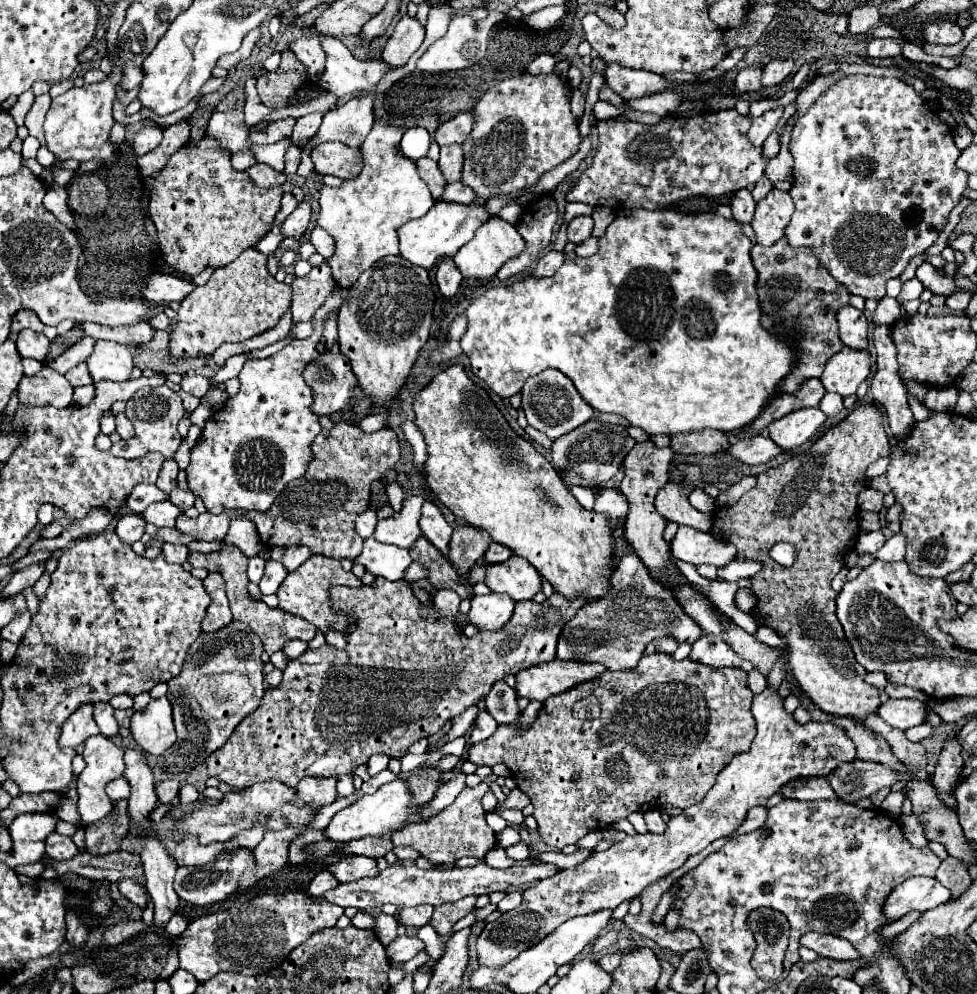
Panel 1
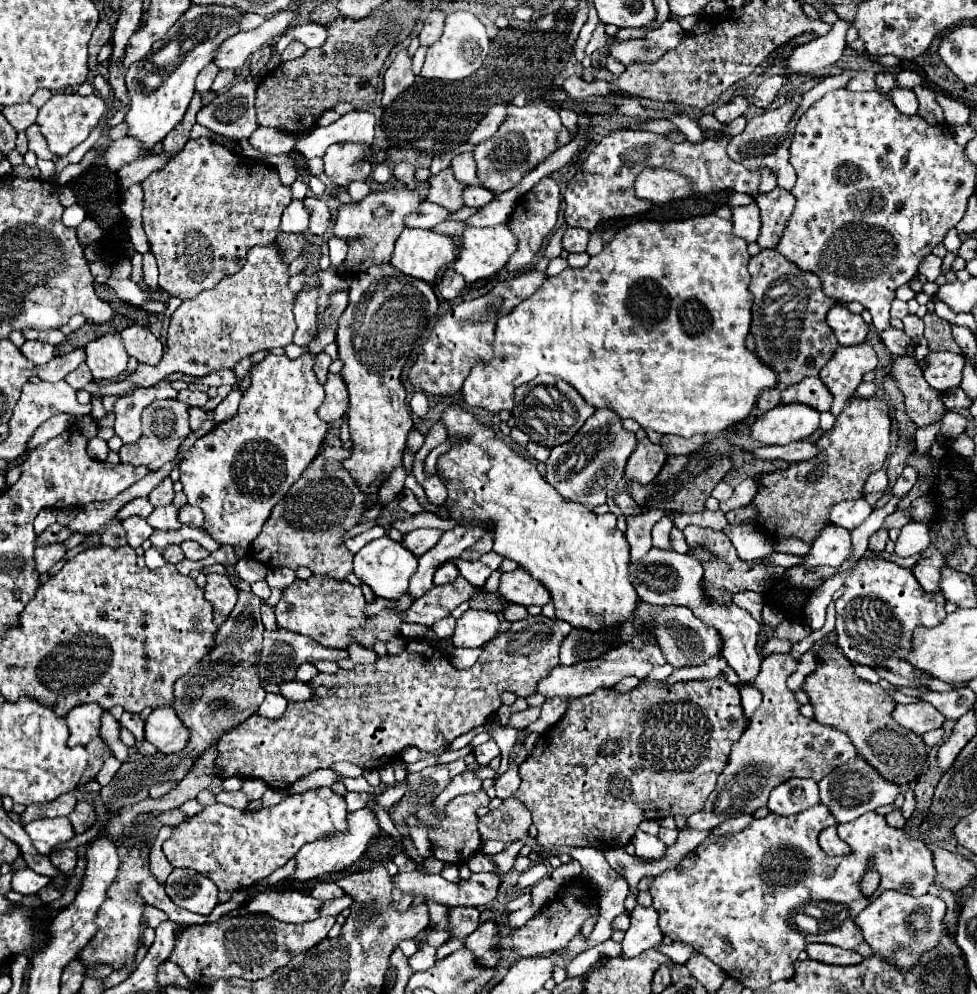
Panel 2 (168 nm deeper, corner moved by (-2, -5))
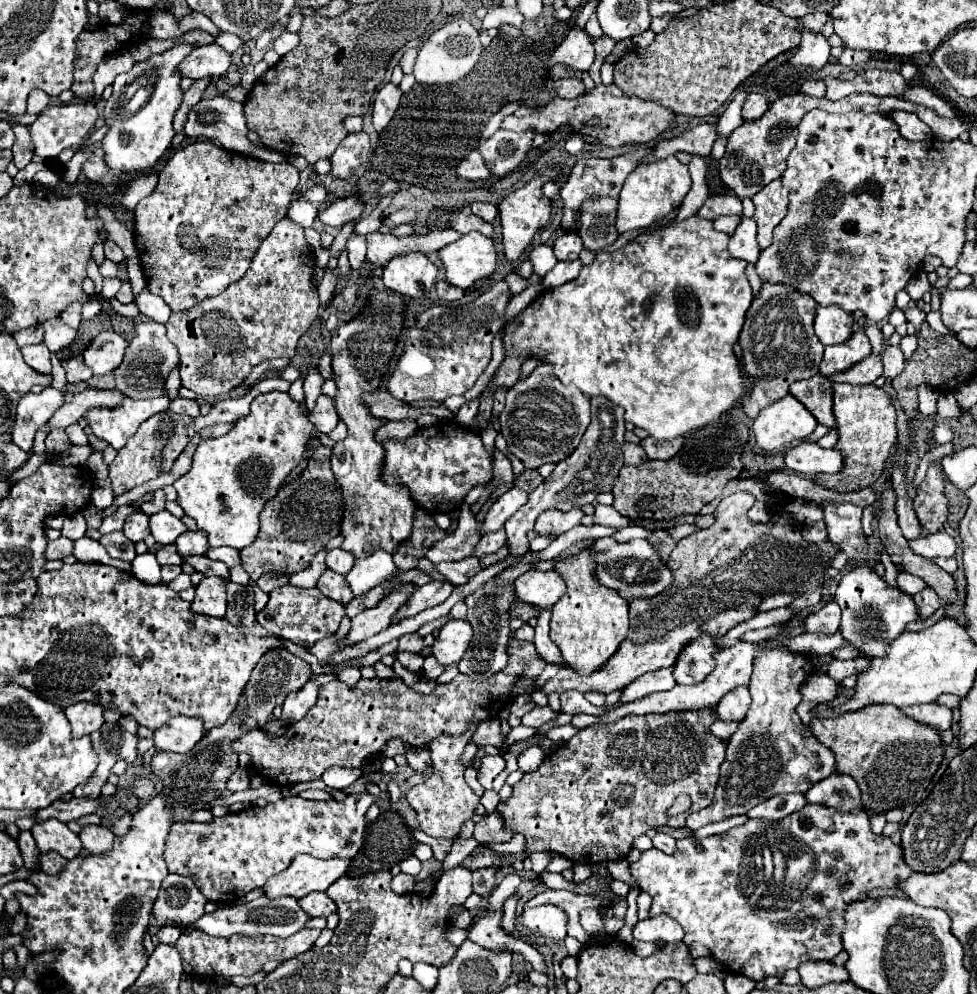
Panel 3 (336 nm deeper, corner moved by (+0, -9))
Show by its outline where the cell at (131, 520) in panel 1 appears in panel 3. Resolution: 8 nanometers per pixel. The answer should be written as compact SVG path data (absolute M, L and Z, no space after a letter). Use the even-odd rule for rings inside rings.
M141 510L133 512L133 514L125 520L123 534L125 534L131 542L145 540L145 536L149 536L149 516L143 514Z

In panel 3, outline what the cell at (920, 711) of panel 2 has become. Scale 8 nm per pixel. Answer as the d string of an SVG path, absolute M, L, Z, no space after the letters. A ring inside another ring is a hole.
M915 704L903 710L907 716L911 716L917 722L923 724L933 724L939 730L949 730L951 728L951 708L941 706L941 704Z

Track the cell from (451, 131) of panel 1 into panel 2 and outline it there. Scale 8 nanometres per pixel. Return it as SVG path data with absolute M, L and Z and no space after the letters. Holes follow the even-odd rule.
M495 104L495 106L483 116L483 120L477 124L477 128L469 134L467 142L469 142L469 144L479 144L479 142L491 138L491 136L497 132L503 116L505 116L505 106L503 106L503 104Z

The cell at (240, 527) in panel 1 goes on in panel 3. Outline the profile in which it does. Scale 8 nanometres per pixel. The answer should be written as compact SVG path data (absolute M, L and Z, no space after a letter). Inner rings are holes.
M269 392L261 394L253 400L251 412L241 418L229 434L213 440L203 440L195 452L193 458L193 468L181 476L177 482L173 482L177 494L179 494L179 504L185 510L187 516L191 516L201 532L205 532L209 546L219 548L219 546L231 546L231 548L245 548L249 546L257 532L259 532L259 512L263 510L265 502L277 494L277 488L283 484L287 474L299 464L303 458L305 446L313 436L313 424L307 420L307 412L303 412L289 394L283 392Z

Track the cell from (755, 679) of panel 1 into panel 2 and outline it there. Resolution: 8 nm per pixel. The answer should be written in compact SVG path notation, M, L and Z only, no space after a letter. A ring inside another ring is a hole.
M749 682L749 684L743 684L739 690L741 690L741 700L743 700L743 706L745 706L745 712L747 714L753 714L755 706L761 704L759 688L753 682Z

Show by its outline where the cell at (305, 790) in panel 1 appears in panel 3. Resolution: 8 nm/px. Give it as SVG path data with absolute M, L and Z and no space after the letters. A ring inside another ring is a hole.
M351 794L345 800L305 800L299 796L281 798L263 808L249 806L241 812L231 812L223 818L215 818L209 824L173 824L165 840L163 858L169 872L193 878L195 886L209 902L231 904L245 896L247 892L261 888L267 878L283 872L291 866L297 854L309 854L313 858L355 858L363 846L365 836L365 812L375 802L371 794Z

